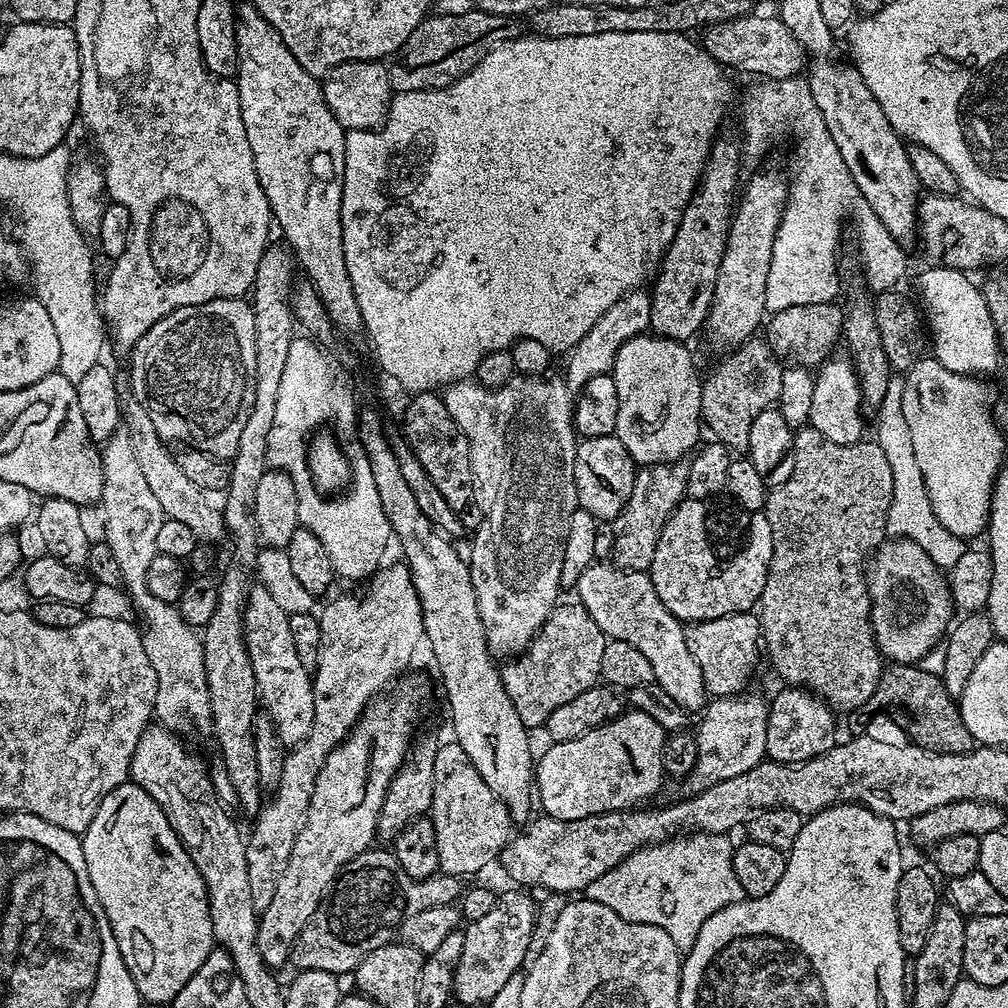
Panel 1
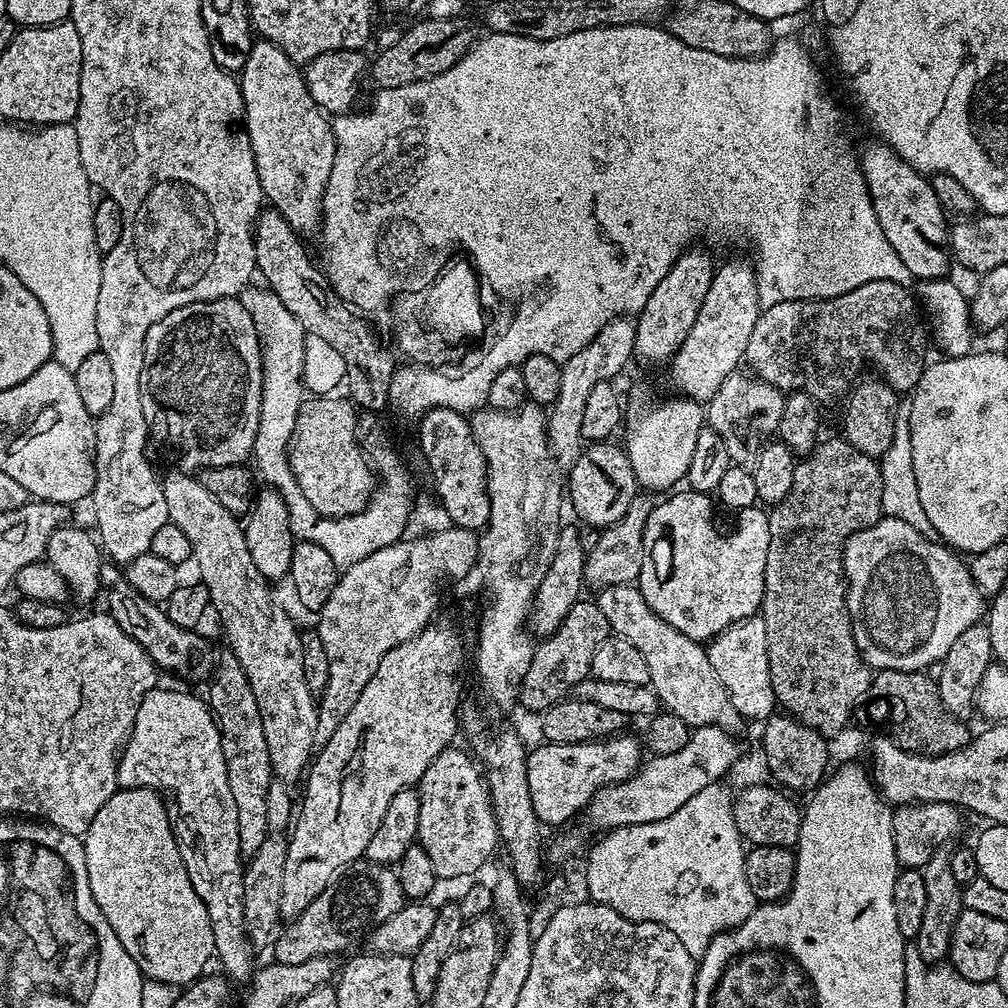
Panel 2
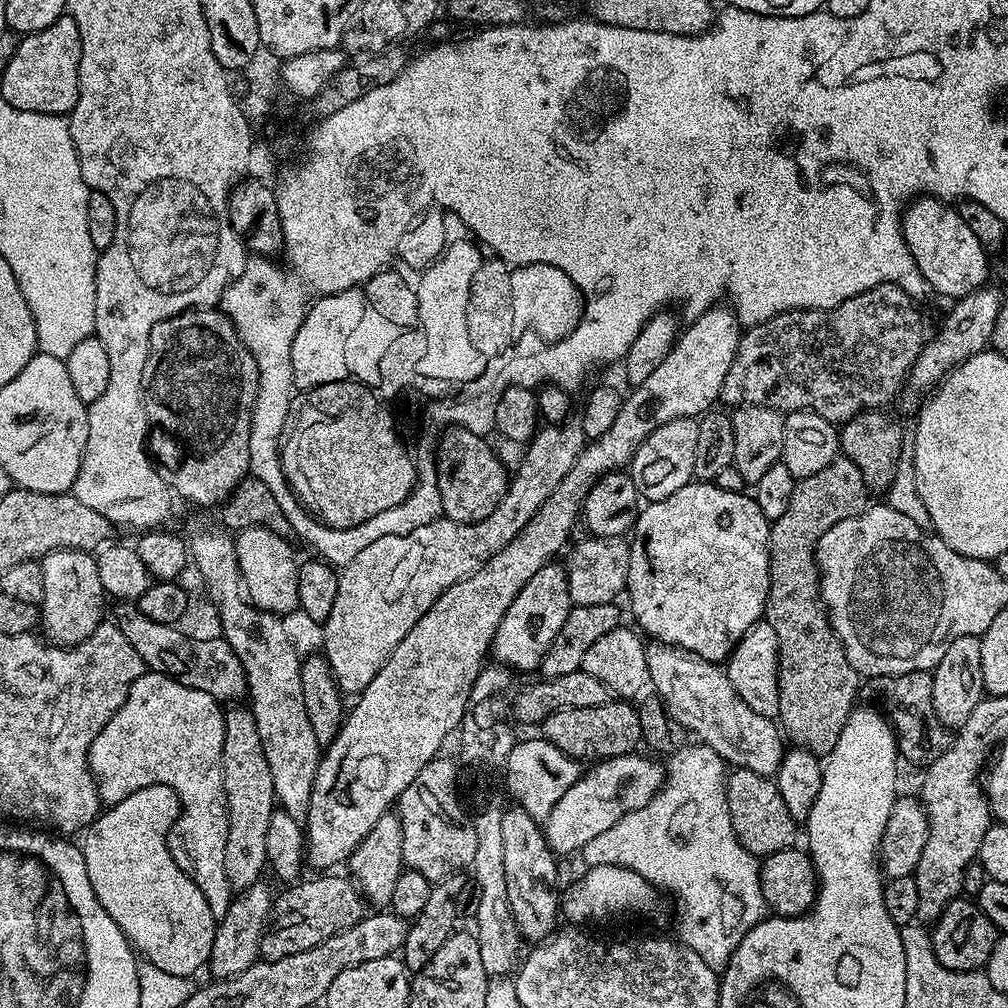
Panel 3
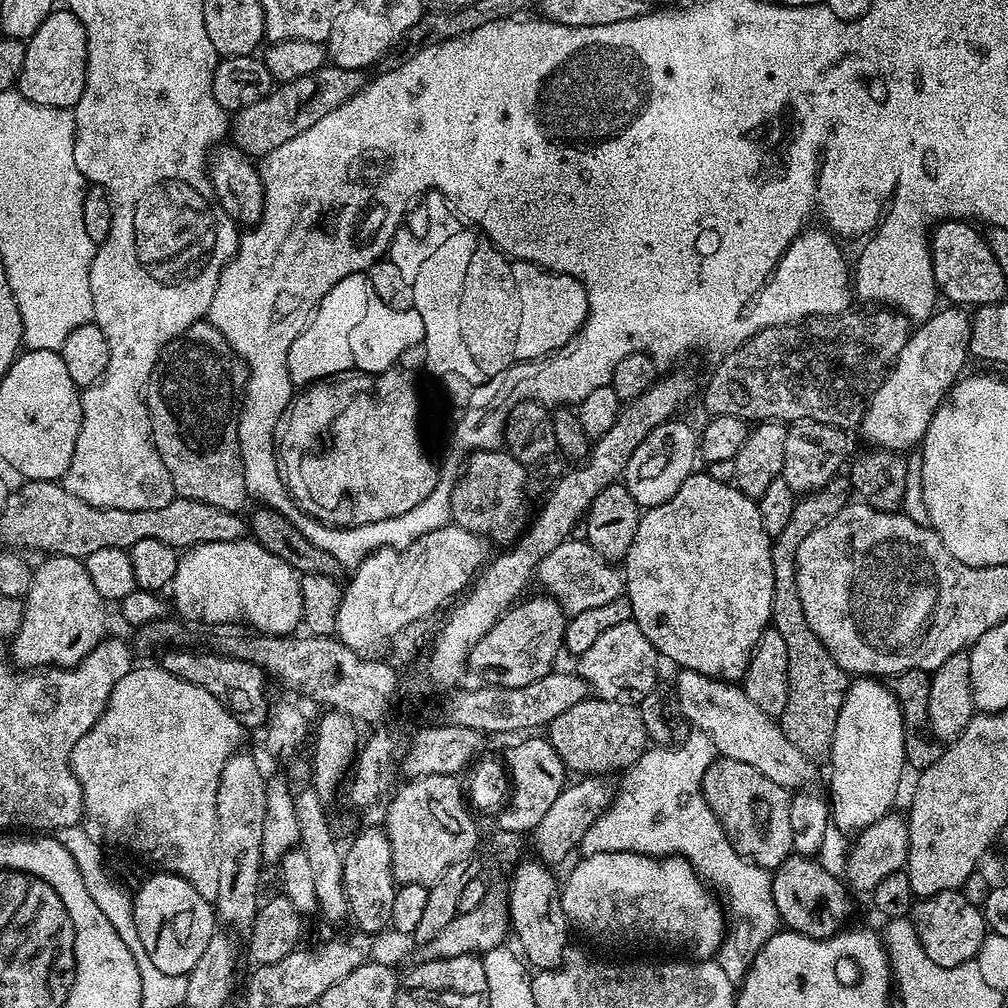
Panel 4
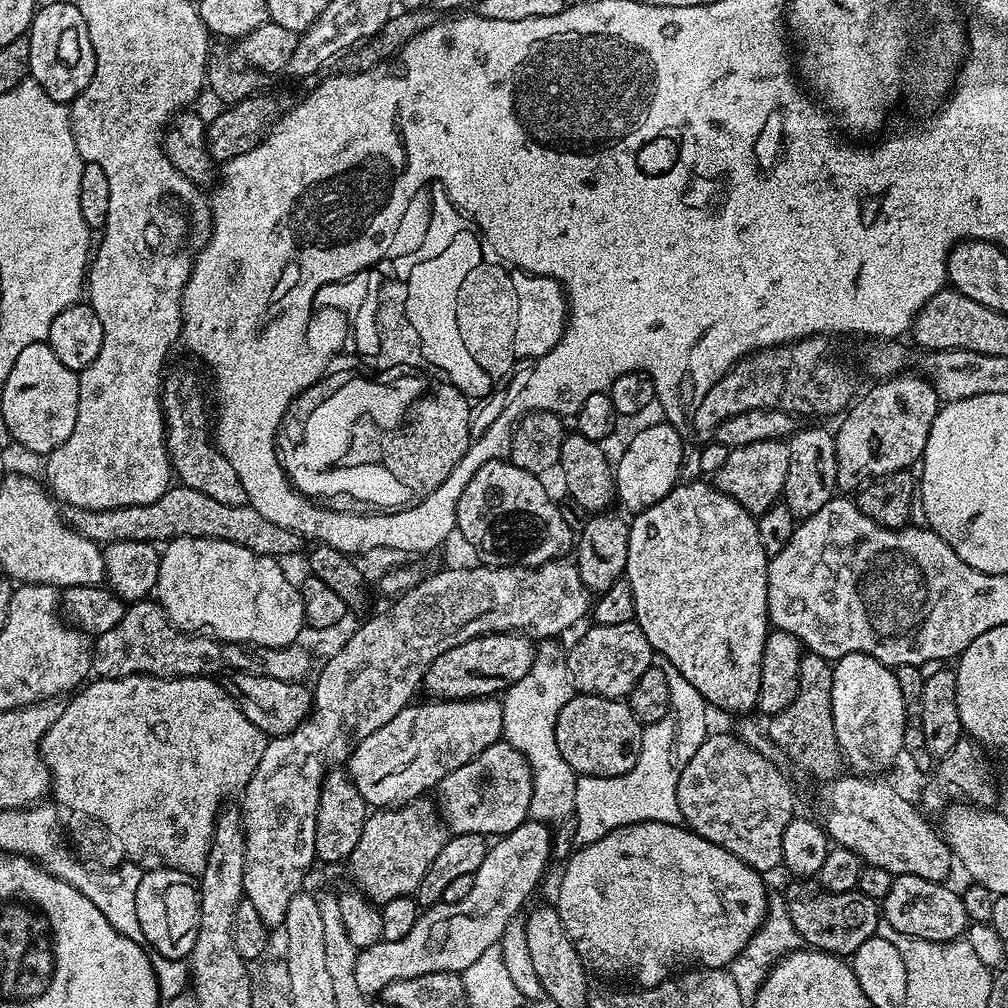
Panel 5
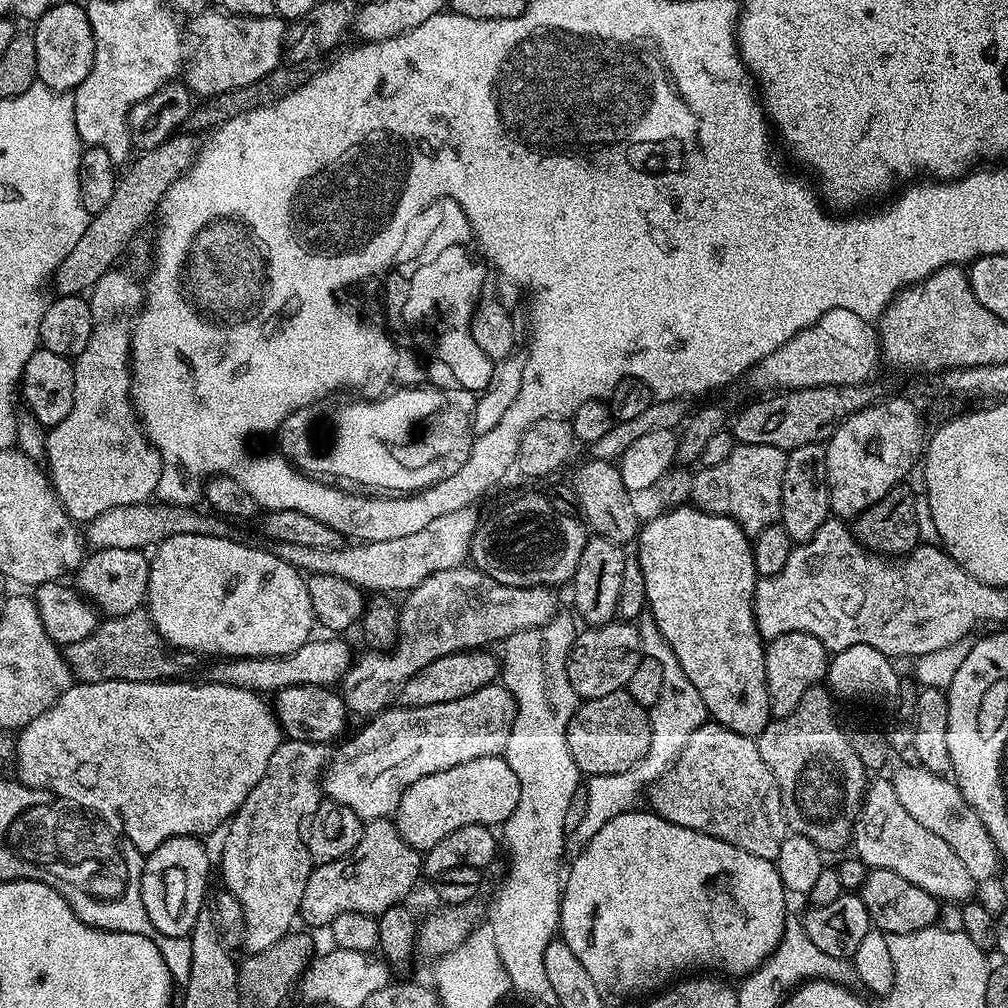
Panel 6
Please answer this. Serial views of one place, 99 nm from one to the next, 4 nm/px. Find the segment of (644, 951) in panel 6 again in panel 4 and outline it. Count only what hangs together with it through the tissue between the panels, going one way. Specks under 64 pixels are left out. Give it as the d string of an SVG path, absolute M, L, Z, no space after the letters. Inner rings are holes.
M599 852L593 856L584 856L573 866L572 873L568 876L568 881L563 881L560 901L569 925L576 927L577 924L586 935L601 936L604 940L632 940L637 932L638 935L645 936L648 940L657 940L660 944L673 944L676 948L689 948L692 951L689 953L693 957L712 958L715 957L717 950L720 949L720 943L723 942L726 935L726 912L722 907L721 901L709 891L705 881L698 875L691 862L684 859L683 856L673 856L671 854L661 857L644 856L641 852Z

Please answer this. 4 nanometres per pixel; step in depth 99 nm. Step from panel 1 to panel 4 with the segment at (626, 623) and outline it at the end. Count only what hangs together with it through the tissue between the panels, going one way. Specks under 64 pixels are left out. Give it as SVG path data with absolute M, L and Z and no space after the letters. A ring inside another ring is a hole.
M680 670L676 676L676 696L680 699L680 712L692 723L691 727L697 732L705 732L712 739L717 753L720 756L729 756L738 762L746 762L746 766L754 766L761 774L766 774L770 782L778 782L778 786L789 790L800 790L805 786L812 786L816 780L817 761L806 758L790 738L780 728L779 723L773 717L767 716L750 698L746 698L743 687L725 680L716 680L713 676L703 676L697 672Z

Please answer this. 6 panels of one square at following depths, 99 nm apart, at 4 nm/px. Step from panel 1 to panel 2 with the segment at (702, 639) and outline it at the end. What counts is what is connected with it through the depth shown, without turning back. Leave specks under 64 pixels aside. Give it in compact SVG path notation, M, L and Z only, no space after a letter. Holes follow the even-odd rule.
M763 615L734 622L713 636L707 649L710 666L714 666L714 674L718 674L737 717L745 716L748 720L763 722L777 711L774 686L770 682L770 658Z

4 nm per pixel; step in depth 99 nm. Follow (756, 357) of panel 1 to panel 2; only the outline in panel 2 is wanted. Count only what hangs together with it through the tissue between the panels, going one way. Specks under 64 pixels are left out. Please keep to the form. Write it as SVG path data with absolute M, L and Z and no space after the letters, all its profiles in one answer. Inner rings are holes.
M744 370L731 372L722 386L718 386L718 394L714 394L714 398L706 404L706 424L722 436L722 442L726 442L732 463L745 466L756 463L756 455L771 437L768 435L771 432L773 435L780 427L784 397L785 393L780 389L764 380L757 380Z

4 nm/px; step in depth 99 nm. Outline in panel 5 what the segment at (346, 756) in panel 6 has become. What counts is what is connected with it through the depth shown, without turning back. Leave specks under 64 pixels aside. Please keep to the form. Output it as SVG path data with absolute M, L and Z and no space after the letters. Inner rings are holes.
M477 698L475 700L446 700L443 702L413 702L403 708L386 726L374 730L370 738L358 741L347 761L346 771L352 777L354 786L362 794L362 798L373 809L383 810L402 804L410 804L423 797L427 788L435 789L458 766L466 766L466 762L476 759L491 744L503 737L503 706L496 698Z

